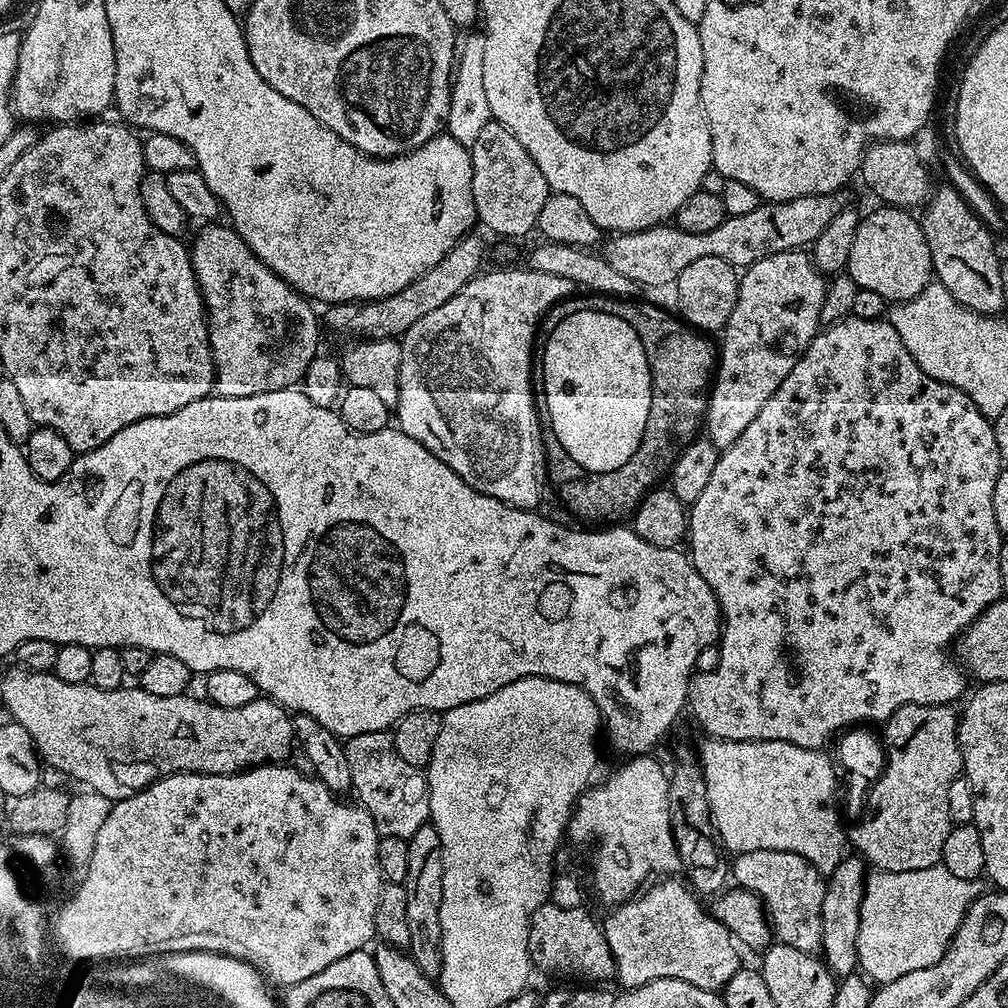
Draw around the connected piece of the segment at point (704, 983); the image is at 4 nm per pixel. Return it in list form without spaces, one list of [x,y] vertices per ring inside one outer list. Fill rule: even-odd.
[[[676,878],[661,880],[664,880],[661,884],[653,883],[625,904],[615,905],[602,920],[606,942],[616,963],[615,979],[621,980],[625,989],[651,980],[681,980],[719,993],[742,967],[736,953],[737,941],[705,907],[703,910],[691,887],[680,885]]]

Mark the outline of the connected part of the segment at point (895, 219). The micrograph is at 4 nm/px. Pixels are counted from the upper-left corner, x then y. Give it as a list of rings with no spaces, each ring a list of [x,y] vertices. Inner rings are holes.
[[[876,206],[872,213],[861,215],[860,225],[854,234],[854,246],[850,246],[850,258],[846,269],[847,275],[854,278],[860,288],[874,290],[874,294],[882,294],[886,302],[899,302],[914,298],[933,279],[930,246],[926,246],[926,234],[922,230],[920,220],[911,211],[891,206]]]

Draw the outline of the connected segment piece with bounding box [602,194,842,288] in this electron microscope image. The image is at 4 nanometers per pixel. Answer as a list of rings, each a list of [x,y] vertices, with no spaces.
[[[833,194],[762,202],[750,210],[750,214],[728,216],[722,226],[706,230],[706,234],[690,234],[675,226],[612,234],[603,241],[602,255],[627,280],[633,280],[637,286],[644,287],[645,284],[648,288],[660,288],[663,284],[675,285],[678,274],[682,274],[690,262],[698,262],[698,258],[722,258],[743,270],[767,256],[807,249],[816,241],[818,234],[822,234],[822,230],[834,222],[842,207],[840,198]]]

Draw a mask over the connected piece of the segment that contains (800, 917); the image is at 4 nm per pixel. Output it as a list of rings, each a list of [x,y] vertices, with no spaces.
[[[786,850],[742,852],[731,861],[730,876],[739,887],[753,892],[764,904],[768,922],[779,943],[813,954],[821,951],[822,898],[826,880],[806,858]]]

